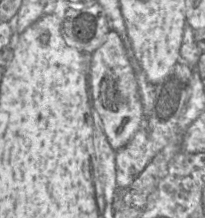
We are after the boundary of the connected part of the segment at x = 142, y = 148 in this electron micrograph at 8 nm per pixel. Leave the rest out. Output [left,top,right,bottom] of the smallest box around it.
[116,122,155,188]

